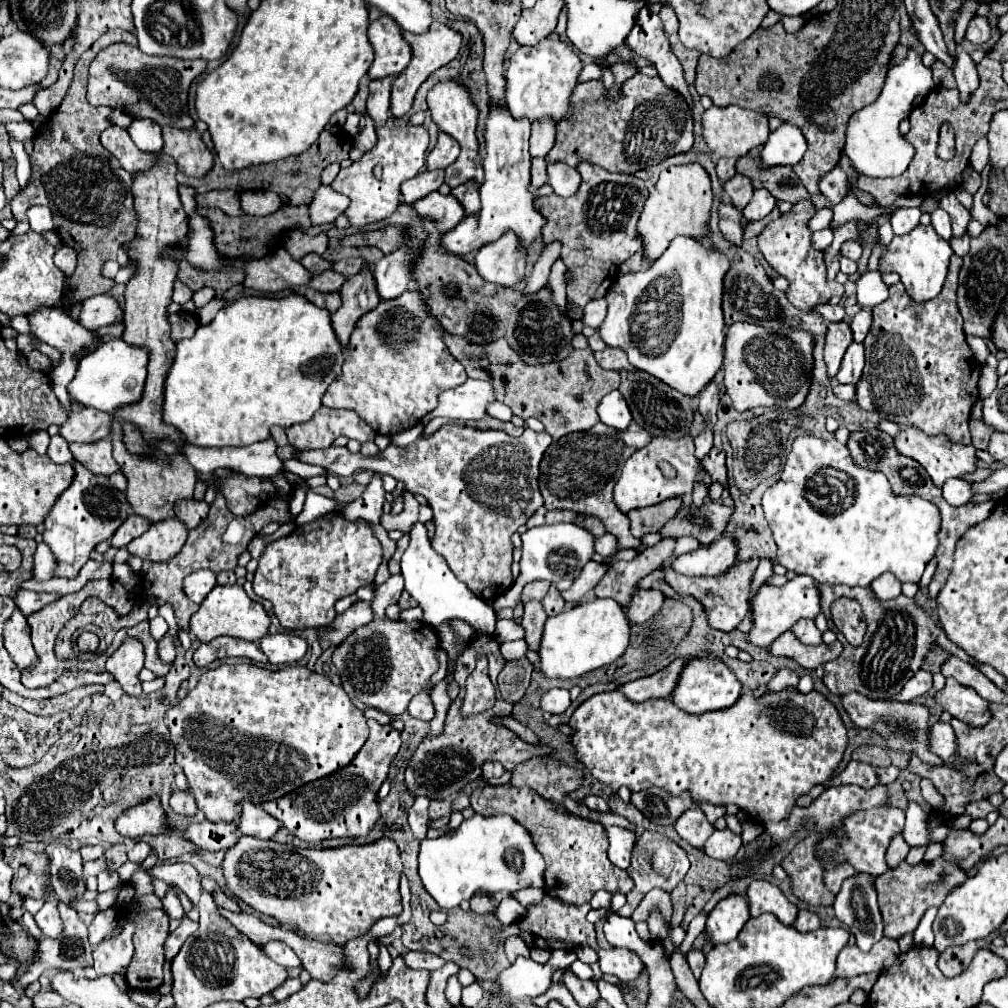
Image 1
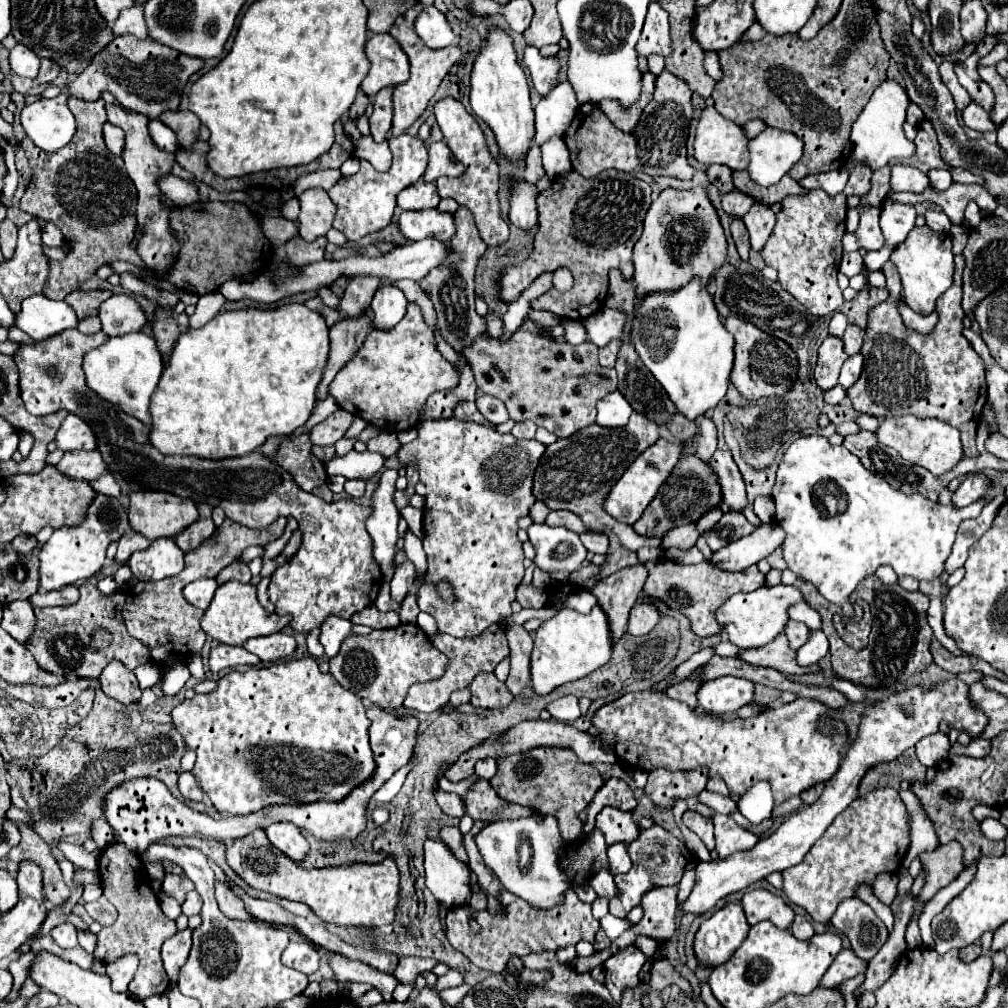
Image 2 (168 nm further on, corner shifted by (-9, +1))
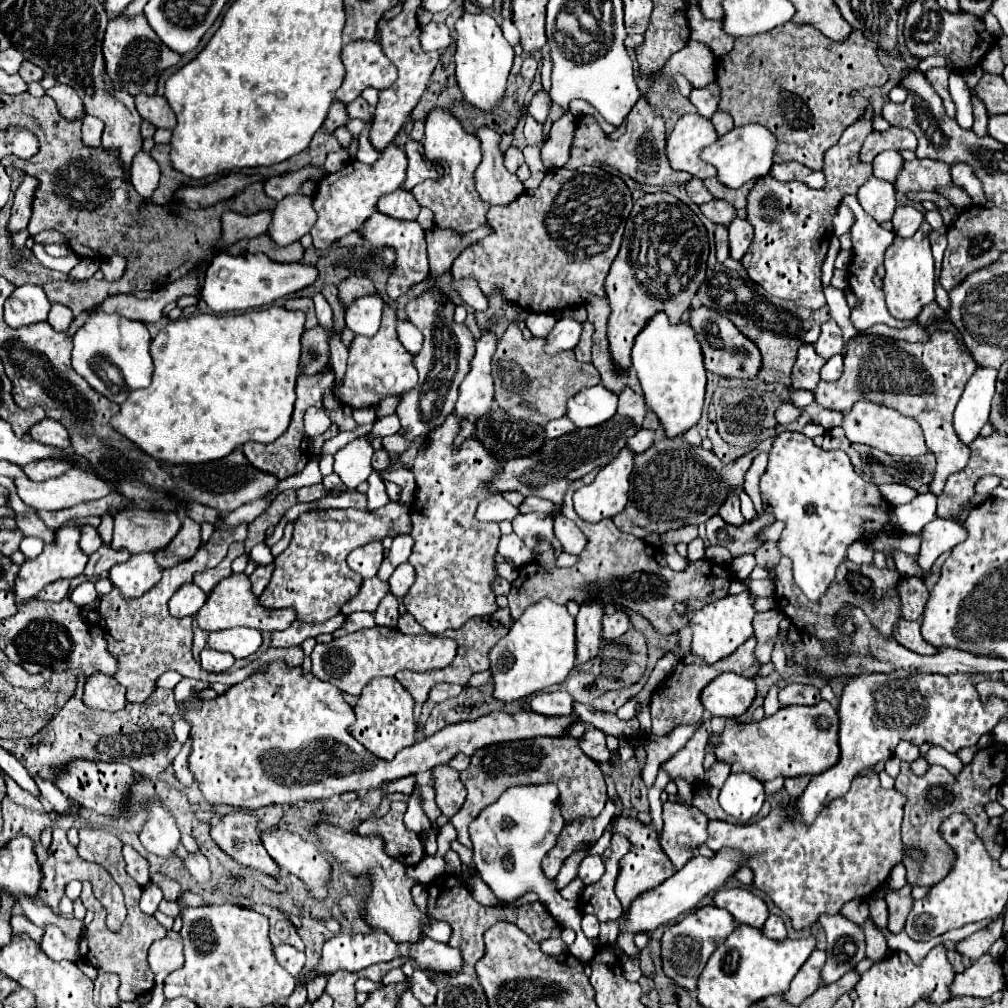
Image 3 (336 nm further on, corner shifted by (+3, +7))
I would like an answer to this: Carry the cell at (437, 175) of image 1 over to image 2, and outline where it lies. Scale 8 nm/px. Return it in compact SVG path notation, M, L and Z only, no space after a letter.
M418 180L416 184L408 186L398 194L398 208L400 210L426 210L426 208L436 208L440 202L436 194L434 182L428 184L424 180Z

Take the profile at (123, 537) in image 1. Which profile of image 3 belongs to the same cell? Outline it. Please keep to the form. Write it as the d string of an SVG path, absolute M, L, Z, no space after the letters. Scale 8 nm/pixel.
M102 544L94 554L90 554L90 560L86 564L84 576L86 578L92 578L92 576L106 574L114 564L126 562L128 558L130 558L130 552L128 550L124 550L124 548L114 550L110 544Z

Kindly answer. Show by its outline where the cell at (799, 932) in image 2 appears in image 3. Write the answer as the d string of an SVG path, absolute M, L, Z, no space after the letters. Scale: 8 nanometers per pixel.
M768 916L762 932L768 936L768 938L774 938L774 940L784 940L788 936L788 930L786 930L786 924L780 916Z

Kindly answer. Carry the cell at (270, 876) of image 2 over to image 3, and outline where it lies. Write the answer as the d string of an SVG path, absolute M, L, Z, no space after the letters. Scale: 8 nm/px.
M228 814L220 818L218 826L210 830L210 836L220 846L220 850L240 866L278 878L280 868L264 850L256 822L258 820L252 814Z

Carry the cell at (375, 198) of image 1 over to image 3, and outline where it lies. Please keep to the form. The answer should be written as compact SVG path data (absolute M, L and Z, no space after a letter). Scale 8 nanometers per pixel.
M390 142L386 150L380 152L380 158L370 166L358 160L350 160L342 170L324 174L314 194L314 208L318 214L318 222L310 232L314 238L314 246L328 248L334 240L340 240L342 236L358 230L376 212L376 204L380 196L394 192L396 188L402 186L406 178L406 166L408 160L404 150L394 142Z

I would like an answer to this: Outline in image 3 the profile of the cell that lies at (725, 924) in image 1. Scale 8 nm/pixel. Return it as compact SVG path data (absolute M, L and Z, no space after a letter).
M702 906L696 912L688 914L678 924L670 926L662 936L662 966L666 976L670 976L676 984L688 988L690 992L696 990L696 980L704 970L712 952L734 932L736 920L728 910L718 906Z

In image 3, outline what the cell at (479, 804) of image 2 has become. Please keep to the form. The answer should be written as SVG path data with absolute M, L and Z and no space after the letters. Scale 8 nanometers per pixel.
M436 766L434 768L434 778L436 778L436 804L440 806L442 814L452 818L464 804L466 800L466 786L460 780L460 774L452 770L450 766Z

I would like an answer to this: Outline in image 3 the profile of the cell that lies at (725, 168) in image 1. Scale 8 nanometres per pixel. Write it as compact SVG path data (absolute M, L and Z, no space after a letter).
M692 178L686 184L686 192L688 192L690 200L696 202L696 204L704 204L704 202L710 202L712 200L712 194L708 192L708 188L704 186L704 182L700 178Z

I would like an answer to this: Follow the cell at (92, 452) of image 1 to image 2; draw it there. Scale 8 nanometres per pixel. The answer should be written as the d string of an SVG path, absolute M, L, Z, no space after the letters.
M98 450L66 452L64 458L56 464L56 470L60 470L60 474L72 480L88 480L88 482L106 474L106 466Z

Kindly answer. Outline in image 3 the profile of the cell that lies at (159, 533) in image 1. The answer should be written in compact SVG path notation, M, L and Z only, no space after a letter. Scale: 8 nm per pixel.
M140 552L132 554L124 564L112 566L108 576L126 598L136 598L160 582L162 568L156 562L154 554Z

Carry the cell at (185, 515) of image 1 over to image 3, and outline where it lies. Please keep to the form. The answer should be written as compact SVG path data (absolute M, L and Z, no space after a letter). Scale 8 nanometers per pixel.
M184 518L180 532L172 538L172 542L166 548L156 550L154 556L162 568L168 568L182 560L192 558L198 546L200 546L200 524L194 522L192 518Z

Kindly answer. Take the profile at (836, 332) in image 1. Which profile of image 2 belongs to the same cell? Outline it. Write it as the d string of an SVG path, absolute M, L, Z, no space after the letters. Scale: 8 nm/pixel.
M828 336L818 350L818 362L814 368L814 380L820 390L830 390L838 384L838 374L848 354L842 348L842 340Z

